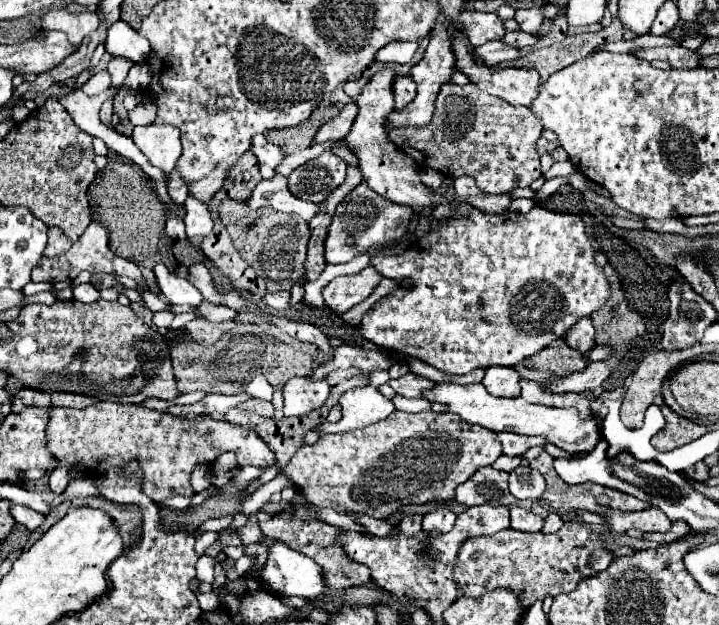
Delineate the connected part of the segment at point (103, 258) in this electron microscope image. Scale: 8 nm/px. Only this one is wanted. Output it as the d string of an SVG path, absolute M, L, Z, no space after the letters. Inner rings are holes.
M91 222L85 234L57 258L43 258L33 268L33 282L61 282L73 280L79 272L109 272L113 274L113 252L107 244L107 230L99 222Z

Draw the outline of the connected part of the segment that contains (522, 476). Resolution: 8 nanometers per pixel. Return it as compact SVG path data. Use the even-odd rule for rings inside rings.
M517 466L509 474L509 490L517 500L537 500L545 490L545 480L537 470L529 466Z

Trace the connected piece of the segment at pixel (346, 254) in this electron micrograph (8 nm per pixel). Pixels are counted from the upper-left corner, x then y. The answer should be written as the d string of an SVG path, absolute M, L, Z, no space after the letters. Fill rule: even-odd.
M361 182L357 188L353 188L335 208L333 220L327 230L325 238L325 260L329 264L341 264L341 262L351 262L351 258L367 252L375 244L391 242L407 234L407 226L411 220L413 210L395 204L377 192L373 192L365 182Z

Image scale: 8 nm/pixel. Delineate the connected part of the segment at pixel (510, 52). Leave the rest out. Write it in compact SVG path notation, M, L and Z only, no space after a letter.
M501 40L497 42L487 42L483 46L477 46L477 56L485 60L485 64L489 66L499 66L501 62L511 62L521 58L525 52L519 48L511 48L507 44L503 44Z

